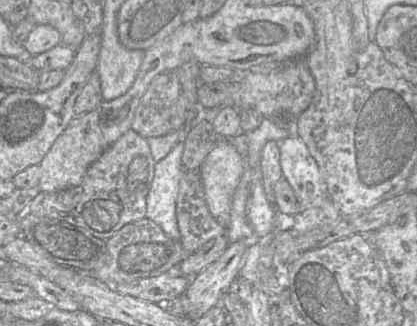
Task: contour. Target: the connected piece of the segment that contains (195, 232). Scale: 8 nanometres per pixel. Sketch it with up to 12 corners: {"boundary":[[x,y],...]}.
{"boundary":[[220,136],[184,141],[174,240],[151,219],[123,226],[90,275],[131,283],[171,269],[227,227],[210,213],[200,168]]}

